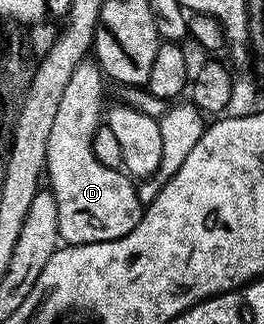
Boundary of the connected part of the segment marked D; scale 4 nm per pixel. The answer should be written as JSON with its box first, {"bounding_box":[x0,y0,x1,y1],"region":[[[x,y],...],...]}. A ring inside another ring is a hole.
{"bounding_box":[45,59,143,245],"region":[[[86,59],[79,63],[79,67],[75,67],[75,71],[71,71],[71,80],[67,82],[67,88],[63,90],[63,95],[59,99],[59,107],[55,111],[55,120],[51,123],[51,131],[47,135],[47,159],[45,160],[45,177],[47,178],[47,188],[55,195],[55,204],[59,206],[59,235],[65,245],[90,245],[91,243],[103,243],[104,241],[114,241],[123,235],[127,235],[131,231],[135,231],[135,227],[141,222],[141,214],[143,212],[143,197],[136,189],[134,178],[121,169],[112,169],[111,167],[103,167],[103,163],[99,163],[99,159],[95,159],[95,151],[93,150],[93,140],[95,139],[95,131],[102,128],[103,125],[103,109],[101,113],[101,104],[105,101],[105,85],[107,86],[107,78],[101,71],[100,65],[96,60]]]}

